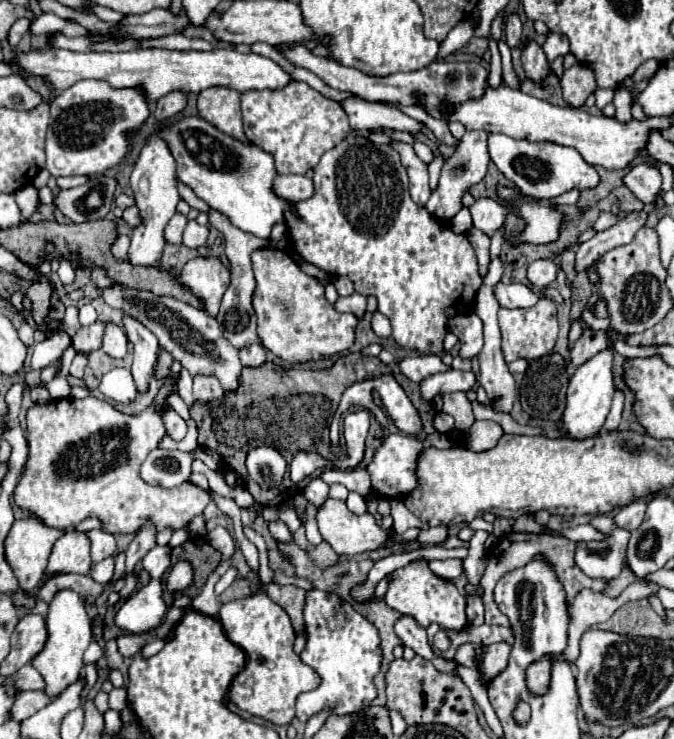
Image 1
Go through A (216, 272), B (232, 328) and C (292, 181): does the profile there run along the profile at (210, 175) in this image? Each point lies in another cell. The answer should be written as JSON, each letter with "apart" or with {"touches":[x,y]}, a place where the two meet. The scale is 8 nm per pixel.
{"A":"apart","B":{"touches":[236,225]},"C":{"touches":[274,192]}}

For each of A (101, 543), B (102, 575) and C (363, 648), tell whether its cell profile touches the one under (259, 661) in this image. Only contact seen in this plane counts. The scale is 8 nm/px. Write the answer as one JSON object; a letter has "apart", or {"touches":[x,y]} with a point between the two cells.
{"A":"apart","B":"apart","C":{"touches":[311,689]}}

